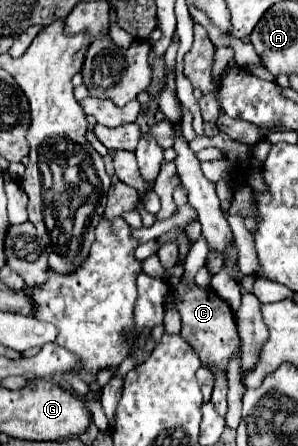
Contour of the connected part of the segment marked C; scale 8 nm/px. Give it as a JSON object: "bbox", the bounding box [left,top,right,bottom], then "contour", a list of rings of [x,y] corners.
{"bbox":[176,283,240,415],"contour":[[[180,283],[176,289],[176,303],[178,311],[182,315],[182,335],[188,339],[192,349],[198,353],[202,365],[208,365],[210,371],[214,373],[214,393],[212,393],[212,403],[220,415],[226,415],[226,393],[228,393],[228,379],[226,379],[226,367],[228,361],[232,359],[232,353],[236,353],[240,341],[238,341],[238,331],[236,331],[236,319],[232,309],[228,307],[226,301],[222,301],[212,289],[184,289],[184,283]]]}

